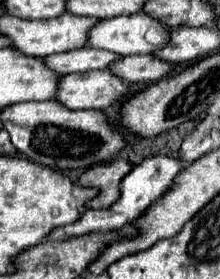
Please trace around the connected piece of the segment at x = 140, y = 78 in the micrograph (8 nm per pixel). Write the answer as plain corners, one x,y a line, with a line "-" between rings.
146,54
118,58
108,68
114,72
114,76
120,76
124,82
134,84
134,82
156,82
164,78
172,70
172,64

